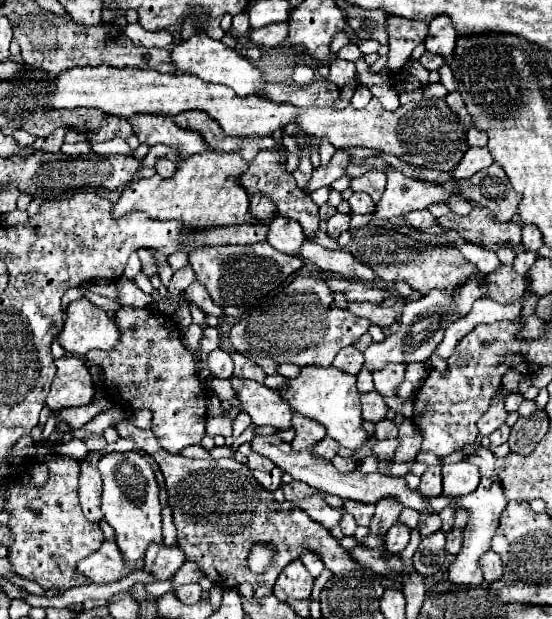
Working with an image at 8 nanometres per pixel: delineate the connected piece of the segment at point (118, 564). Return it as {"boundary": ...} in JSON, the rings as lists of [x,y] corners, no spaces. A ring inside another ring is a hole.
{"boundary":[[[110,538],[110,540],[102,540],[102,546],[94,554],[80,560],[78,568],[80,572],[84,572],[84,576],[90,576],[94,584],[112,584],[134,570],[142,570],[144,558],[136,562],[126,562],[120,554],[116,540]]]}

